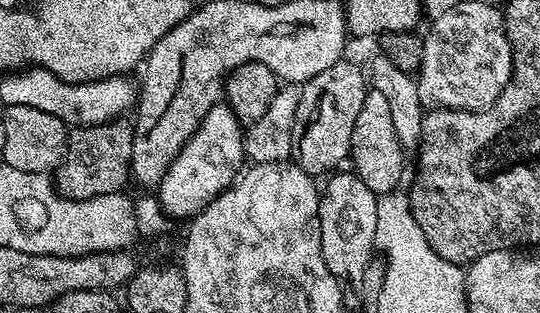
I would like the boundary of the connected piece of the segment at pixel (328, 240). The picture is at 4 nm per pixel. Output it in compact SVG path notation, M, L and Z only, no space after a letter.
M353 172L331 174L327 178L327 185L323 186L318 200L318 220L320 221L320 241L324 253L324 265L328 265L328 273L336 277L343 292L357 292L361 285L364 269L368 268L371 259L376 255L376 217L378 216L378 199L371 190L361 182Z

